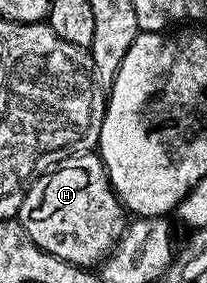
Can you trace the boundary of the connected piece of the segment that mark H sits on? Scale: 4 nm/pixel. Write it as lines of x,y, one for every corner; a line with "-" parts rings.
95,151
67,156
55,168
37,175
28,187
18,223
38,247
71,264
96,266
116,247
126,227
126,209
112,189
108,172

